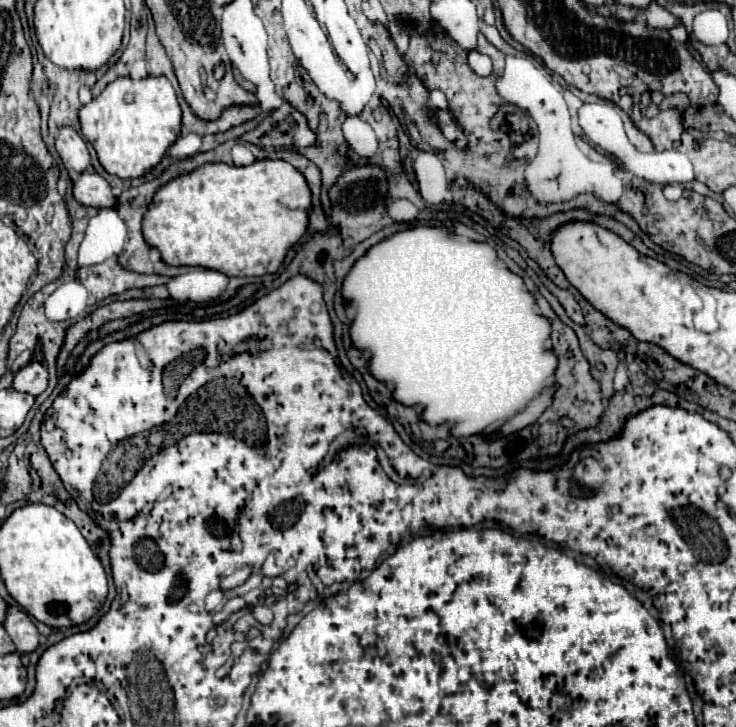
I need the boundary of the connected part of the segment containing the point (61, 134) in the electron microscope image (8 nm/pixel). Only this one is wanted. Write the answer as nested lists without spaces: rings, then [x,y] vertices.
[[[60,127],[56,137],[56,151],[66,169],[82,173],[90,169],[90,153],[82,137],[72,127]]]

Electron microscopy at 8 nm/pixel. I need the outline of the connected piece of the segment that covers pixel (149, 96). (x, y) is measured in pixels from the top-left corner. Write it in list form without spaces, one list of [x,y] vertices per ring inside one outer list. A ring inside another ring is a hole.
[[[122,77],[84,105],[78,113],[82,135],[96,149],[98,161],[106,173],[120,179],[140,177],[152,169],[168,151],[168,145],[180,135],[180,105],[174,87],[166,77],[130,79]]]

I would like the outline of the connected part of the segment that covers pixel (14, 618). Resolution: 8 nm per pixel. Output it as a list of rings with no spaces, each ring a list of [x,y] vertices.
[[[8,611],[2,627],[12,637],[18,653],[30,653],[38,647],[38,629],[24,611]]]

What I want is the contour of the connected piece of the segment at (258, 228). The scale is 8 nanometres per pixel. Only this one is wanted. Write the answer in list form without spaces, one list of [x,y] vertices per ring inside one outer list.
[[[254,161],[246,167],[206,163],[186,175],[174,177],[154,193],[142,219],[142,235],[146,245],[158,249],[162,261],[168,265],[196,265],[220,271],[228,277],[258,277],[278,271],[288,247],[304,235],[310,199],[304,177],[286,161]]]

